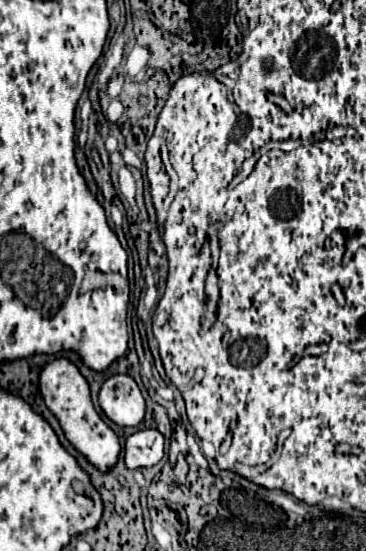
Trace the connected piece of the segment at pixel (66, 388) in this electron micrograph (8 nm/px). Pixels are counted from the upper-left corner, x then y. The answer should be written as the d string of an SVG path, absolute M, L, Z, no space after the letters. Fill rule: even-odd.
M56 359L48 363L42 373L40 373L40 391L44 397L46 407L56 415L60 421L60 427L70 441L70 445L82 453L88 463L92 463L98 471L108 473L110 469L116 467L118 457L120 457L120 441L116 433L104 423L104 419L96 413L92 401L90 401L90 389L86 379L80 375L80 371L68 361L68 359Z

